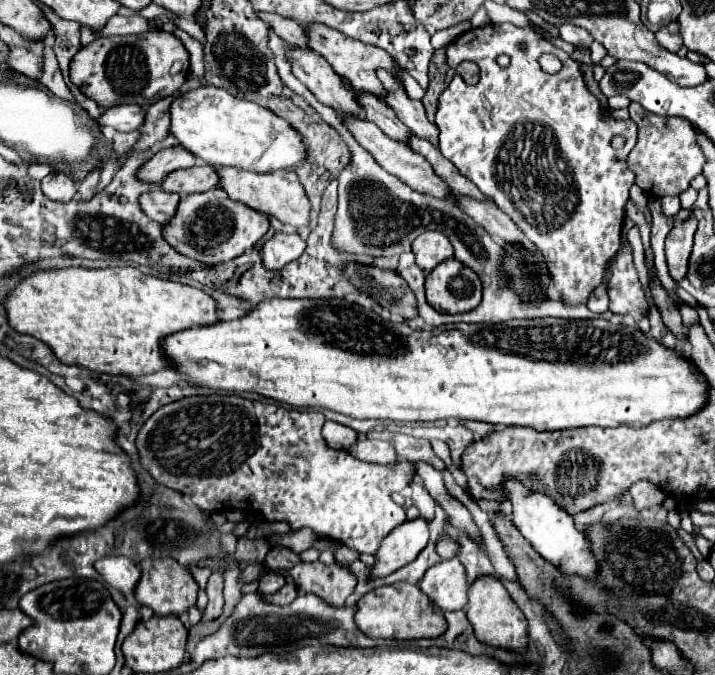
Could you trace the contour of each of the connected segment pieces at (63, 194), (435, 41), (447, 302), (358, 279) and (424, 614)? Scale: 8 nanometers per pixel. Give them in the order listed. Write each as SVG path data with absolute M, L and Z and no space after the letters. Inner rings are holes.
M52 172L42 180L42 192L56 202L70 202L76 196L76 184L64 172Z
M448 28L448 30L440 30L440 32L436 32L434 36L431 37L431 44L434 48L442 48L442 46L446 46L446 44L450 44L454 38L450 38L452 36L452 28Z
M450 258L426 276L426 300L440 312L470 312L482 300L482 282L468 266Z
M348 262L344 266L344 276L354 288L374 298L382 308L390 310L392 314L398 314L404 320L410 320L418 314L416 296L396 270Z
M408 582L380 586L376 590L366 592L356 604L354 622L370 638L412 640L412 638L436 638L444 632L442 612L430 602L426 594L422 594L414 584Z

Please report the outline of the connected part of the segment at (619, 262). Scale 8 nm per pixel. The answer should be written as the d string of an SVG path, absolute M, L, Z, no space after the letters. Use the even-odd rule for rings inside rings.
M626 246L612 260L612 276L608 282L610 310L614 314L630 314L640 320L648 312L644 292L638 282L638 274L632 262L632 248Z

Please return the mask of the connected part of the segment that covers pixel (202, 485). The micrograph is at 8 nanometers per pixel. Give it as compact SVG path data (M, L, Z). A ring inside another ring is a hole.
M210 394L210 396L186 396L180 398L172 404L162 406L158 412L154 412L146 424L142 426L142 430L138 432L136 438L136 446L140 452L140 462L142 466L154 476L156 482L180 490L182 494L188 494L192 498L192 502L196 506L200 506L200 510L204 512L214 512L214 510L226 510L226 508L240 508L244 512L262 512L262 516L266 520L286 520L290 522L292 530L300 530L300 528L310 528L314 530L318 536L326 536L332 540L338 540L342 544L346 544L348 548L356 550L356 552L366 552L372 554L376 552L376 546L380 546L380 538L384 538L384 534L388 534L388 530L396 528L398 524L402 524L404 518L404 510L400 510L398 504L392 502L392 494L404 490L406 486L410 486L410 482L414 480L412 472L414 466L412 462L396 462L392 466L388 464L372 464L372 462L362 462L358 458L352 458L348 452L344 450L332 450L324 444L324 438L320 434L322 424L326 422L326 416L320 410L288 410L280 404L264 404L264 402L252 402L252 400L244 400L236 394Z

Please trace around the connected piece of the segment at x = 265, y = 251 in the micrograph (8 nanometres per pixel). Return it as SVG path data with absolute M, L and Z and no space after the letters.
M274 234L270 240L264 242L262 246L262 260L264 266L270 270L280 270L288 262L296 260L302 256L306 250L306 242L302 240L300 234Z

